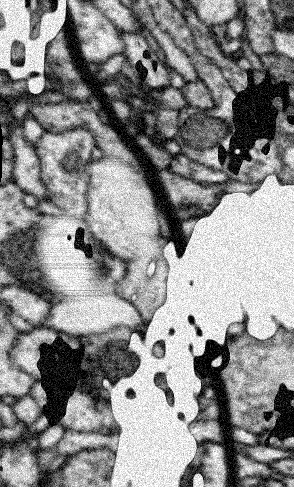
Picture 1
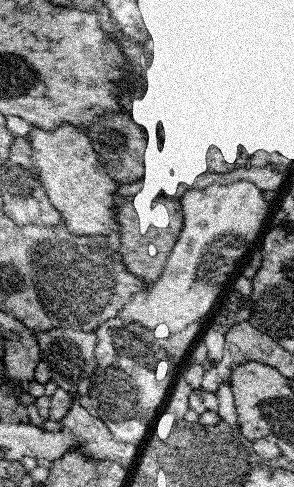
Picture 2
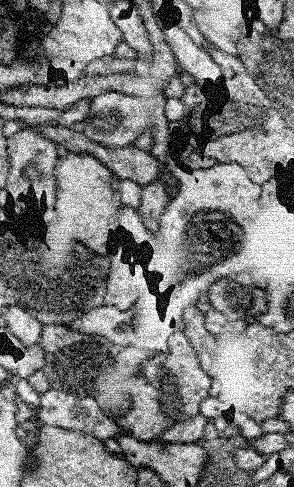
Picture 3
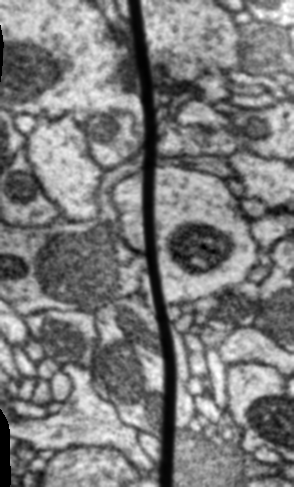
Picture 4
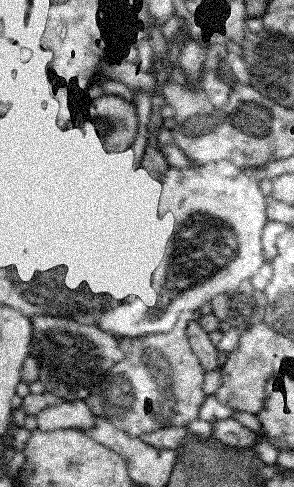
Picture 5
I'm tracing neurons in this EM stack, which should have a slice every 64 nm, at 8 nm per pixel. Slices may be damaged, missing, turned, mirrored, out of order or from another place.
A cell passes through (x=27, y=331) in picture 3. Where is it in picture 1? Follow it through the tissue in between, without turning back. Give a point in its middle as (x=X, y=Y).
(x=35, y=310)

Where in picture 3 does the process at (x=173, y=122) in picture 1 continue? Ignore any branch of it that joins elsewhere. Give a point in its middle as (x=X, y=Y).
(x=175, y=109)

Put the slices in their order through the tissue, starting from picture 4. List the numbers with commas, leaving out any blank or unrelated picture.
4, 2, 5, 3, 1

